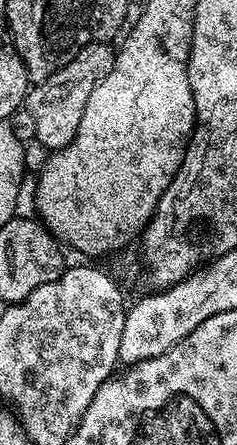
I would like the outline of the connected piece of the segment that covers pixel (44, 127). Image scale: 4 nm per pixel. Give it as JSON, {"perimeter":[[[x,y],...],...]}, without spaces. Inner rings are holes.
{"perimeter":[[[90,42],[65,68],[53,72],[49,80],[34,83],[30,87],[25,103],[25,110],[31,113],[31,122],[35,125],[35,138],[47,149],[54,152],[65,148],[77,136],[77,128],[81,116],[85,112],[85,104],[89,104],[89,96],[93,96],[93,88],[113,68],[116,51],[106,42]]]}

